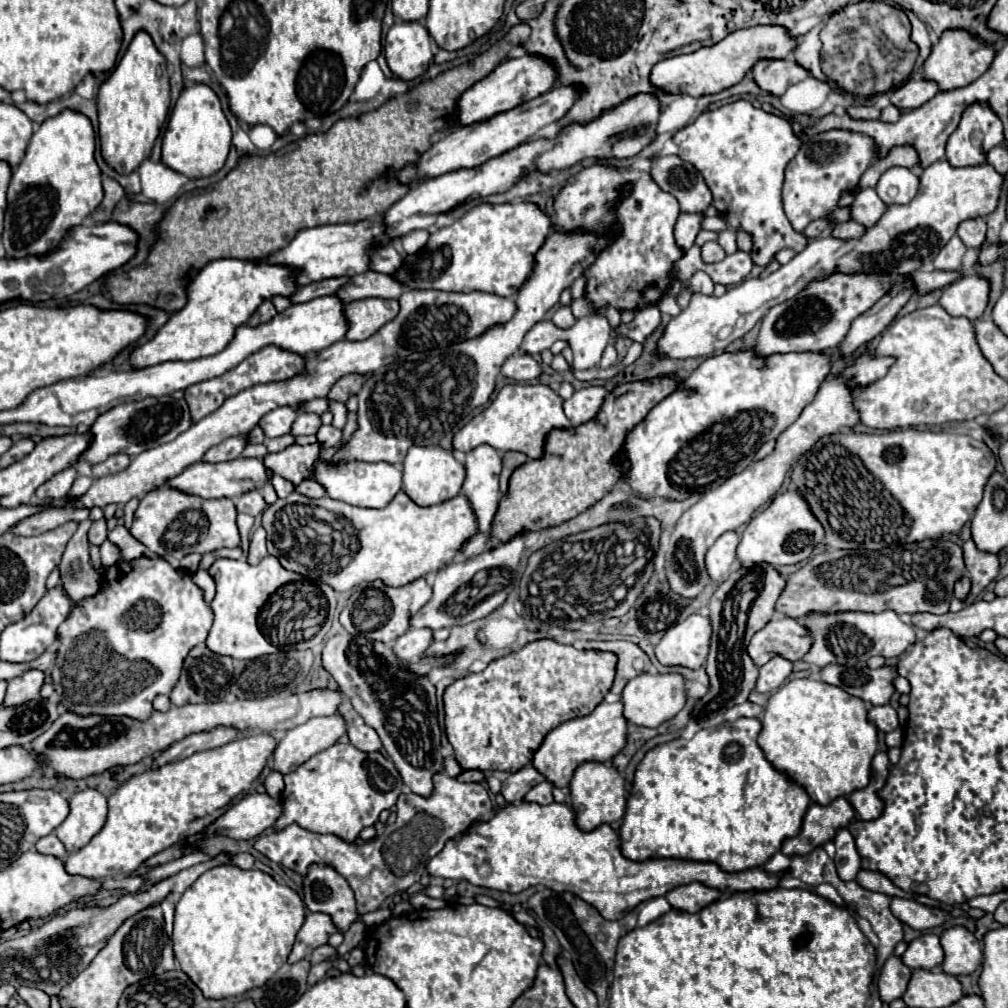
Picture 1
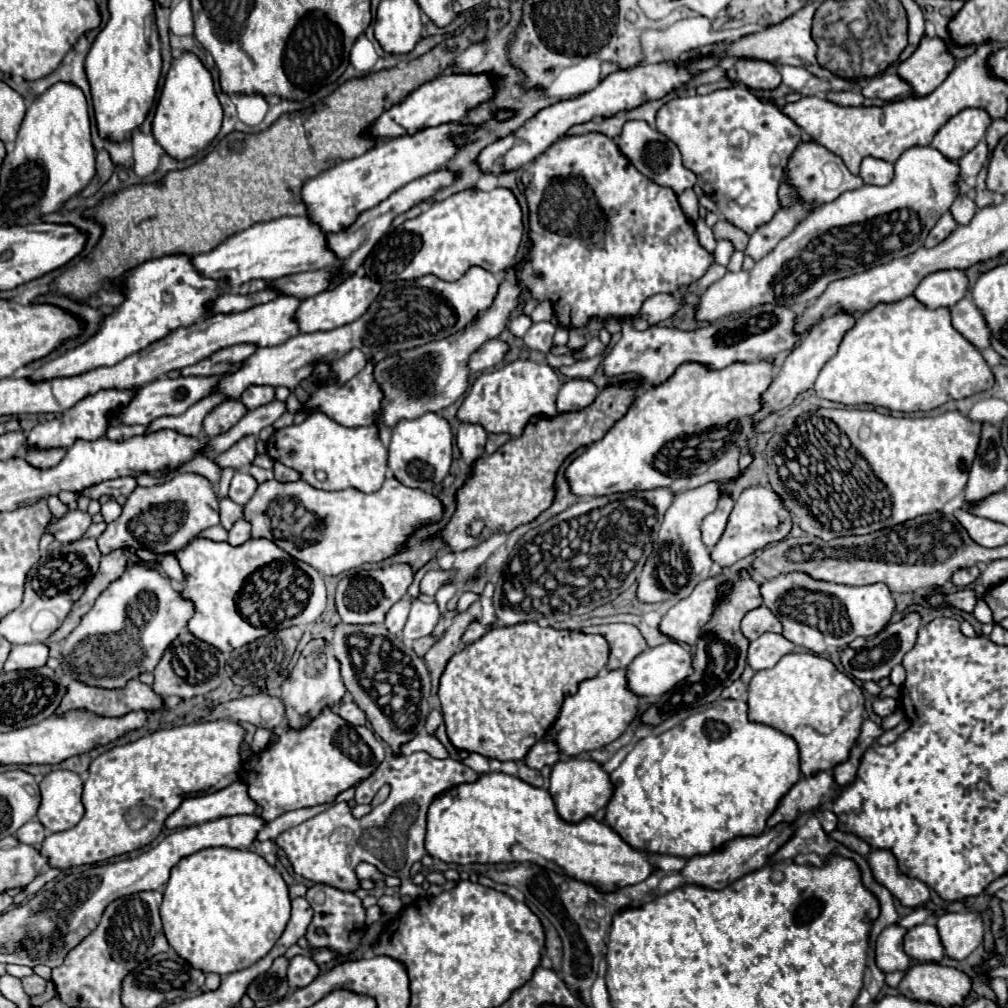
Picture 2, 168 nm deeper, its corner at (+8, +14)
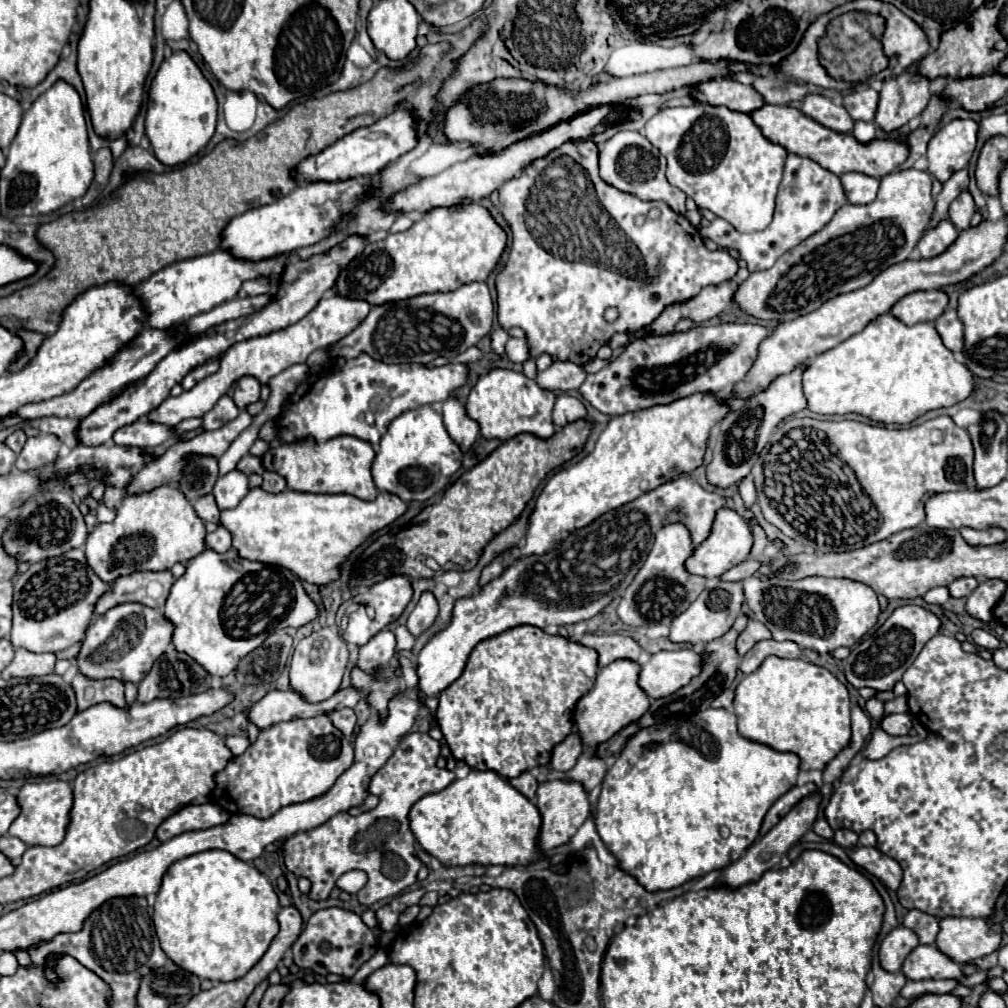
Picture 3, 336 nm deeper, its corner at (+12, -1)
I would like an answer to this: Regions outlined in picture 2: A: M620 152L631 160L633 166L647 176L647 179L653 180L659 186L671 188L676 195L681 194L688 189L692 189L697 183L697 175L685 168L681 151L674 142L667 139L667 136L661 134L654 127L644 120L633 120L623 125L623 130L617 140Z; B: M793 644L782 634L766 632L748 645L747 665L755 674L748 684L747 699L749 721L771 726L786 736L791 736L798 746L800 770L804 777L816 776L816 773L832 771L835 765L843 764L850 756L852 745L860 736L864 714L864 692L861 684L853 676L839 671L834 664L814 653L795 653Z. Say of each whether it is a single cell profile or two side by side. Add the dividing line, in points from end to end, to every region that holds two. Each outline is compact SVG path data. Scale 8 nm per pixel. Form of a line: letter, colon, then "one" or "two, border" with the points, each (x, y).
A: one
B: two, border (794, 651), (783, 655), (771, 667), (759, 669), (755, 672)

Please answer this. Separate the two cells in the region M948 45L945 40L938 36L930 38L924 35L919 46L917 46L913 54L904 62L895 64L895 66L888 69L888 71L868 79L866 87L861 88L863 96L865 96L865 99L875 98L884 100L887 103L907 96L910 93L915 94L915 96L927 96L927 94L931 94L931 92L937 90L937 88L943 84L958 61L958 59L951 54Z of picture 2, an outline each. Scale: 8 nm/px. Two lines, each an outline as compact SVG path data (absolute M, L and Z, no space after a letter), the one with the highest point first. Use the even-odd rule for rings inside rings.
M924 35L913 54L904 62L895 64L897 74L911 84L912 94L931 94L951 74L958 59L951 54L948 45L938 36L930 38Z
M893 67L868 79L868 84L865 88L861 88L861 91L865 99L875 98L887 103L909 95L912 93L912 88L911 84L903 80Z

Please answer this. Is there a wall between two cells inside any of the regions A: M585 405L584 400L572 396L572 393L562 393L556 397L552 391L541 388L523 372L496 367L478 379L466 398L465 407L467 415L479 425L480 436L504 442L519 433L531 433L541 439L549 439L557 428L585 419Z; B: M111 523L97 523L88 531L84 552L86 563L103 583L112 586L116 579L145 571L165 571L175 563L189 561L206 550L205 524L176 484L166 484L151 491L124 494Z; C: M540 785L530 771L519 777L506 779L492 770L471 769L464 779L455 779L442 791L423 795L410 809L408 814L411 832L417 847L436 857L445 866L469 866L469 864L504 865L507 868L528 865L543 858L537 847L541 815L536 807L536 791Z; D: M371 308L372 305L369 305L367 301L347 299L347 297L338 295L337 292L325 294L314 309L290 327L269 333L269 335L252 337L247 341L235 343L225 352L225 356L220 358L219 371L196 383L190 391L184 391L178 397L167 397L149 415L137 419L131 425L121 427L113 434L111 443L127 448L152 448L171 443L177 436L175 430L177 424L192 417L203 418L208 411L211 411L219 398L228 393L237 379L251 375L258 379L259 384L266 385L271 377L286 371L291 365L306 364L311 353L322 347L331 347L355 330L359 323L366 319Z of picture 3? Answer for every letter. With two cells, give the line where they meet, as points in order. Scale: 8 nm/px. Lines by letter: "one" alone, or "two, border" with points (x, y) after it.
A: two, border (556, 397), (552, 407), (551, 418), (557, 427)
B: one
C: two, border (507, 779), (517, 790), (535, 804)
D: two, border (146, 417), (154, 422), (162, 422), (165, 425), (174, 426)

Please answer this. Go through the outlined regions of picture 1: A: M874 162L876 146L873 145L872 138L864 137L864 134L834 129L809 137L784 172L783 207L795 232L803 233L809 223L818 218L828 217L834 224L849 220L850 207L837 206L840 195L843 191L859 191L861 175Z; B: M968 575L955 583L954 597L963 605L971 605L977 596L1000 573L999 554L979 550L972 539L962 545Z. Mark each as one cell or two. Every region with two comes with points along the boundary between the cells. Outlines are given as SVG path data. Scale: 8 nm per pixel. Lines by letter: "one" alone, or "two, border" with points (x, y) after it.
A: one
B: two, border (968, 574), (971, 586), (963, 603)

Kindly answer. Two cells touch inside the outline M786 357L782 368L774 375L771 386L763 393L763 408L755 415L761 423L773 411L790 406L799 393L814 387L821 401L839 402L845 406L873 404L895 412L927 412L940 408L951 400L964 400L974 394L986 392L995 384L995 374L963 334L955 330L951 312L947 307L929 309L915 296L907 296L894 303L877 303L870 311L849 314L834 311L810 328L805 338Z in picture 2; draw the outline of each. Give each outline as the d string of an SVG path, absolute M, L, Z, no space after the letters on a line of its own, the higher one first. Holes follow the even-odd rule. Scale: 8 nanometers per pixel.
M907 296L903 300L896 301L894 303L877 303L870 311L856 314L855 324L851 329L848 329L847 333L844 333L843 342L839 346L839 350L835 353L835 356L830 358L823 369L817 375L815 380L815 393L818 399L828 402L839 402L839 404L845 404L845 406L857 406L857 404L873 404L873 406L881 406L881 408L887 408L887 410L895 410L895 412L927 412L934 408L940 408L946 402L951 400L964 400L964 398L971 398L974 394L986 392L987 389L991 389L995 384L995 374L993 369L989 367L989 363L985 361L985 358L981 356L976 346L973 346L963 334L955 330L953 323L951 322L951 312L947 307L929 309L925 304L922 304L915 298L915 296Z
M838 310L826 315L821 319L821 322L810 328L807 336L799 341L798 345L792 350L793 352L786 357L782 368L775 373L767 392L763 393L763 408L755 415L756 424L761 423L771 412L790 406L799 393L814 387L817 375L823 369L823 365L835 356L841 342L843 342L844 333L852 328L855 321L856 314Z

